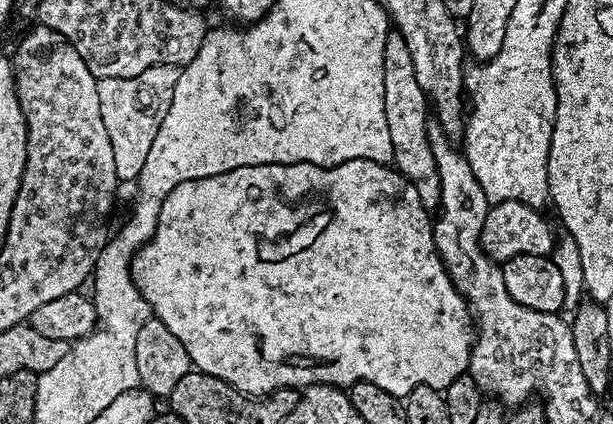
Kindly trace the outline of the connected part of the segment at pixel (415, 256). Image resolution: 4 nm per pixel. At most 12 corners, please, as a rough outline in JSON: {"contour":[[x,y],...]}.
{"contour":[[378,160],[182,182],[132,257],[249,396],[468,371],[470,305]]}

